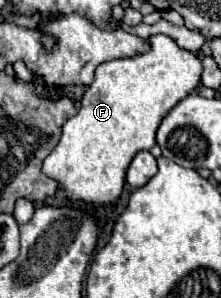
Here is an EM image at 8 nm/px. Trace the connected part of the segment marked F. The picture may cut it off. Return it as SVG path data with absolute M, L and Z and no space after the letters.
M162 33L148 37L146 43L150 45L146 53L106 61L96 67L94 81L84 93L78 113L64 123L60 143L44 159L42 171L52 179L56 179L70 199L80 199L84 203L100 203L100 205L108 205L116 201L122 193L124 175L132 157L138 151L150 149L156 145L156 131L162 119L166 117L166 113L170 113L170 109L174 109L178 101L194 93L200 85L202 61L198 59L196 53L178 47L172 37Z

